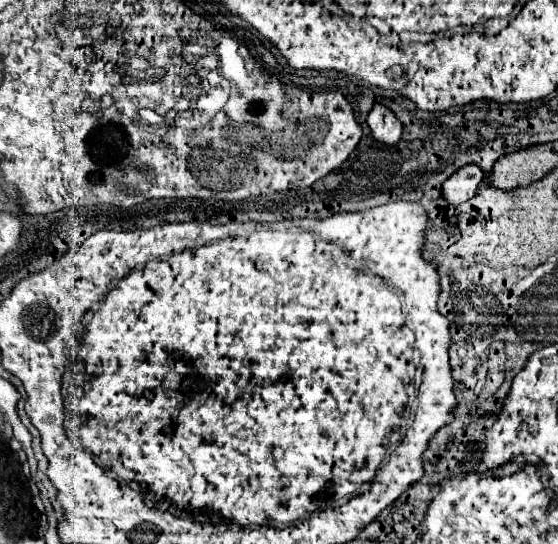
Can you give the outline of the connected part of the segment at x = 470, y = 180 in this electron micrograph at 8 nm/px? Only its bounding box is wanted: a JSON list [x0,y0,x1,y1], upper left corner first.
[443,165,485,205]

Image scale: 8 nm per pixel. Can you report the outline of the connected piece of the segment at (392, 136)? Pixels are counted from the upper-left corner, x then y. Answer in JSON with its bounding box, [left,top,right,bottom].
[367,105,403,145]

